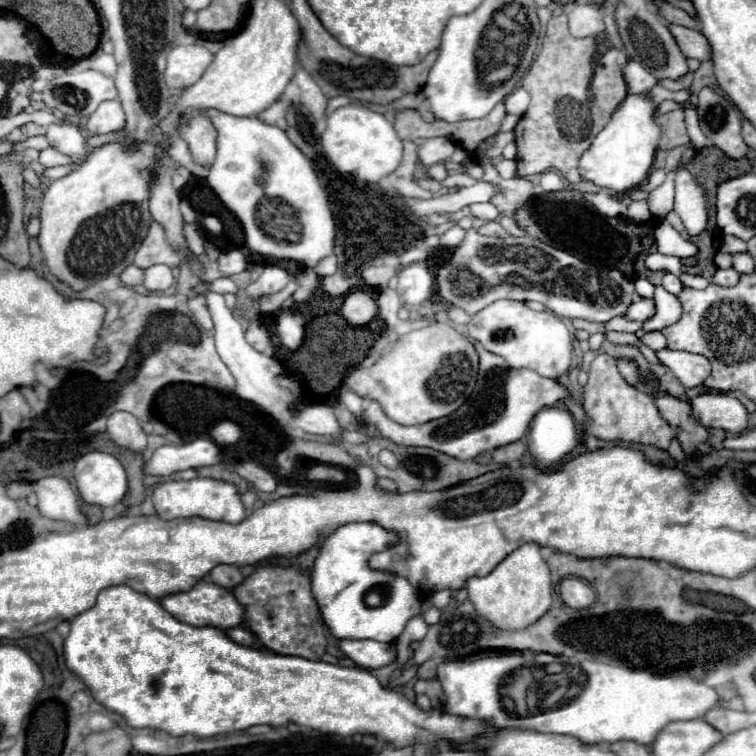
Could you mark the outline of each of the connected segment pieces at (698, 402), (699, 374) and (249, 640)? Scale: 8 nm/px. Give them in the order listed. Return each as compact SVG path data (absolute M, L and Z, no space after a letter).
M701 393L689 399L693 417L703 427L739 433L747 427L747 409L729 393Z
M657 351L659 361L669 367L685 387L697 387L711 375L711 363L703 355L685 351Z
M235 627L233 631L227 631L227 635L229 635L235 643L241 643L241 645L253 645L253 641L255 641L253 633L251 633L249 629L245 629L245 627Z

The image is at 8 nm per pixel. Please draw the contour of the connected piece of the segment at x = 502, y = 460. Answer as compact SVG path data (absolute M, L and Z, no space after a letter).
M517 441L517 443L509 443L505 447L499 447L495 449L491 455L493 455L493 463L499 463L499 465L511 465L513 461L519 461L525 453L525 441Z

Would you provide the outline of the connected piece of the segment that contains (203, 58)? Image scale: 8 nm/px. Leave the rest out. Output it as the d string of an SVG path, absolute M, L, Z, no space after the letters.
M177 45L167 55L165 83L171 89L189 87L201 79L211 61L213 53L201 45Z

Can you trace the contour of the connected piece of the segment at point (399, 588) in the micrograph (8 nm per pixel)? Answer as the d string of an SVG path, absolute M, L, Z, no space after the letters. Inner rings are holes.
M349 523L329 535L319 549L315 567L311 573L311 591L321 609L323 623L329 627L335 639L373 639L393 643L407 621L421 611L421 593L393 573L373 571L367 567L367 559L375 551L383 551L393 545L397 537L375 523ZM367 591L381 591L385 601L379 607L367 607L363 597Z

